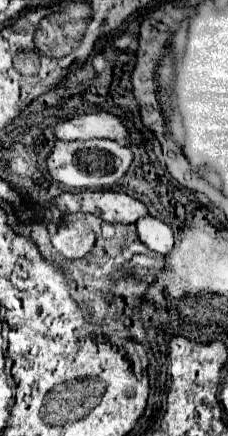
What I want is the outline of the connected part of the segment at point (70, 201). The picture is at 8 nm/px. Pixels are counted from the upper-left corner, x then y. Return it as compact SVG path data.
M113 190L65 192L55 200L55 204L65 212L89 212L113 224L135 224L139 218L147 216L143 202Z

